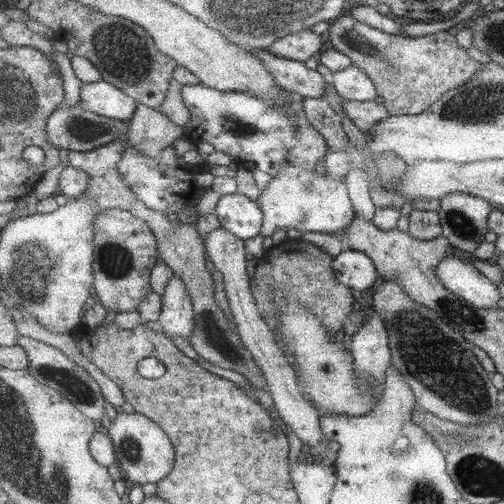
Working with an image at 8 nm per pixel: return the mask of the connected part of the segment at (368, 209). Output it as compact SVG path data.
M351 168L351 172L345 177L356 214L363 219L374 221L377 208L375 208L375 204L371 200L371 194L369 194L370 180L365 172L359 170L359 168Z

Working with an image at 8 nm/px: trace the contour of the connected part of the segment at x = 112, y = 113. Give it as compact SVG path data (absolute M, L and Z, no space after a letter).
M100 81L82 84L79 107L98 116L129 122L137 111L138 103L119 87Z

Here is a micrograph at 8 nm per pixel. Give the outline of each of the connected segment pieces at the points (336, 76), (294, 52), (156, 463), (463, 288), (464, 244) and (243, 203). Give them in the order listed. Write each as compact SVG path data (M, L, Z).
M352 65L331 74L329 78L336 93L344 101L374 101L379 95L376 83L359 66Z
M310 29L287 35L285 38L281 37L269 50L283 58L301 62L309 58L318 58L324 51L321 36Z
M118 413L108 429L115 445L118 467L123 476L144 487L157 485L175 466L173 441L148 416L133 413Z
M449 256L435 268L437 277L449 291L461 295L477 308L498 308L501 290L467 261Z
M451 192L442 198L438 210L444 230L443 235L451 241L452 246L470 253L475 252L485 242L485 236L489 232L489 214L494 209L495 206L484 198L463 194L463 192Z
M244 194L222 195L215 214L225 230L243 240L259 236L264 226L264 212L260 204Z

